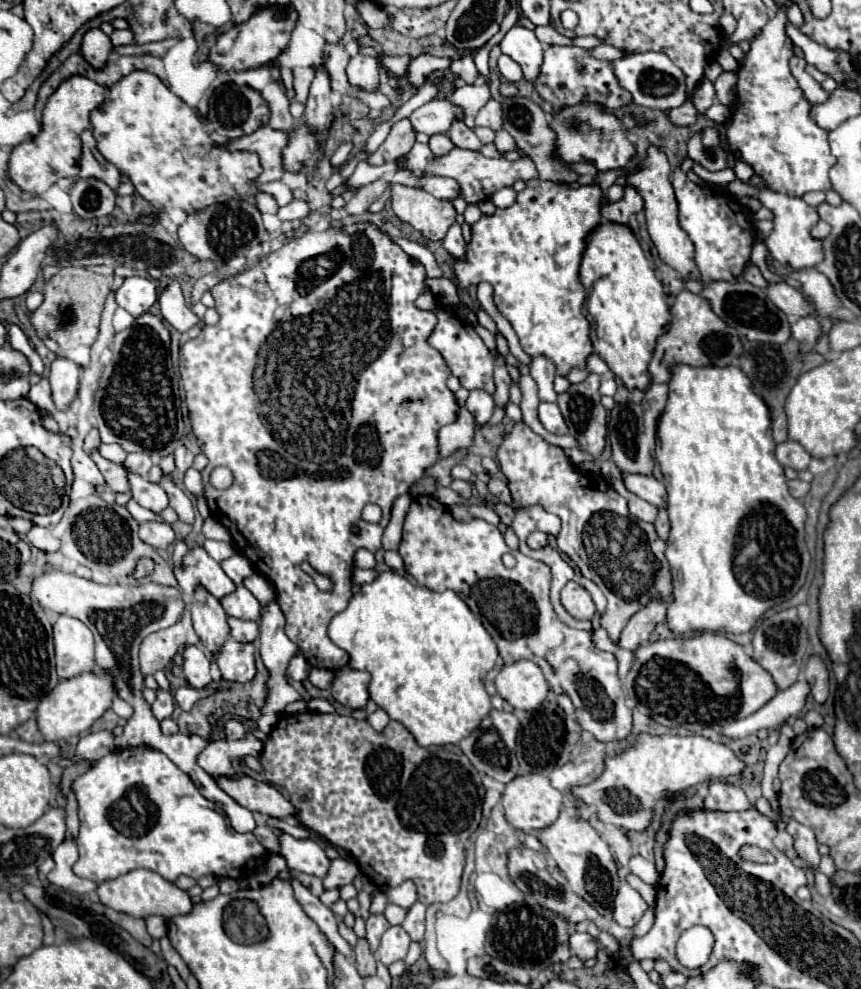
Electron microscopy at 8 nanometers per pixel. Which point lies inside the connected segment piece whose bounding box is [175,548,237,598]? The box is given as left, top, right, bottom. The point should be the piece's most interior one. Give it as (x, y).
(198, 567)

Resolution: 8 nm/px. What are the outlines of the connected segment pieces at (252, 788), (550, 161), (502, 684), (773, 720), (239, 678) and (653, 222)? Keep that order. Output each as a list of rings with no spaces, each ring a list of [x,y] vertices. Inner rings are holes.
[[[219,776],[215,778],[217,784],[243,808],[251,812],[261,812],[271,818],[289,818],[297,816],[297,808],[271,784],[267,782],[257,782],[249,776],[239,776],[239,778],[225,778]]]
[[[509,96],[509,98],[503,98],[501,106],[503,106],[503,128],[515,138],[517,148],[521,152],[525,152],[535,162],[541,180],[551,180],[551,182],[575,182],[575,180],[579,180],[579,176],[575,172],[565,168],[565,164],[561,164],[553,156],[555,134],[549,128],[543,110],[533,100],[523,98],[523,96]]]
[[[519,660],[505,664],[495,678],[495,688],[517,710],[537,710],[549,692],[549,684],[537,664]]]
[[[805,678],[797,680],[793,686],[779,690],[763,708],[759,708],[755,714],[737,720],[729,726],[725,726],[725,734],[731,738],[745,738],[749,734],[755,734],[761,728],[779,728],[781,724],[785,724],[789,718],[799,716],[799,712],[805,706],[809,694],[809,684],[805,682]]]
[[[227,640],[219,652],[213,654],[213,662],[219,666],[223,680],[227,682],[251,682],[257,674],[253,644],[239,644],[235,640]]]
[[[651,146],[649,152],[647,152],[647,158],[641,162],[639,170],[635,170],[627,176],[627,184],[635,186],[639,190],[639,194],[643,196],[645,216],[647,216],[647,230],[649,230],[649,236],[651,236],[653,244],[657,246],[657,252],[659,252],[661,260],[667,266],[671,266],[673,270],[677,270],[683,276],[683,280],[697,280],[699,270],[697,270],[697,264],[695,264],[695,246],[677,222],[677,200],[675,200],[675,194],[673,194],[669,174],[671,174],[671,168],[669,168],[669,162],[667,162],[665,154],[659,152],[655,146]]]

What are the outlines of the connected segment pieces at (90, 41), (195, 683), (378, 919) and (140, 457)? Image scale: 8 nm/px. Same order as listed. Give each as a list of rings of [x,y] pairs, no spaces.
[[[91,28],[85,36],[83,36],[83,44],[81,44],[81,54],[83,58],[93,66],[93,68],[101,68],[107,62],[107,56],[111,54],[113,44],[109,40],[109,36],[101,30],[101,28]]]
[[[197,646],[185,648],[185,652],[183,652],[183,672],[185,672],[185,678],[187,678],[191,688],[201,690],[201,688],[211,684],[209,666],[211,666],[211,660],[201,648],[197,648]]]
[[[371,914],[367,920],[367,940],[371,944],[371,950],[375,952],[375,948],[379,946],[379,940],[383,936],[383,932],[389,928],[391,924],[387,922],[385,914]]]
[[[135,452],[135,454],[129,454],[127,460],[125,460],[125,468],[127,470],[133,470],[135,474],[141,474],[141,476],[147,476],[149,474],[149,468],[151,468],[151,456],[147,452]]]

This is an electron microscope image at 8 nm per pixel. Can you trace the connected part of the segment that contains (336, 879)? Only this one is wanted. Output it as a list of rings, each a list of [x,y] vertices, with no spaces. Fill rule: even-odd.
[[[339,858],[339,860],[333,860],[333,866],[329,868],[329,874],[323,878],[323,886],[325,886],[325,890],[341,888],[345,884],[353,884],[353,880],[357,876],[363,876],[357,862]]]

